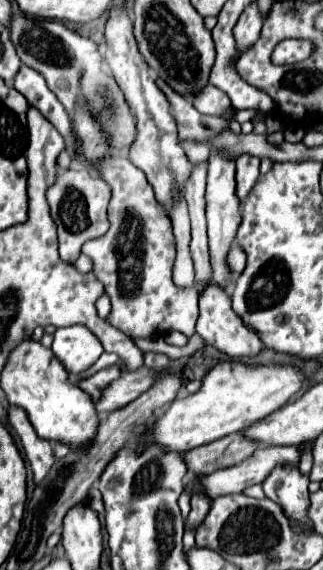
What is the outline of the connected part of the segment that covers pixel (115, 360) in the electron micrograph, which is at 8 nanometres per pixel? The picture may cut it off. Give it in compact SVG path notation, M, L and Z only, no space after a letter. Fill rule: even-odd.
M102 354L100 358L98 358L98 362L92 366L92 368L88 368L86 372L82 372L78 378L84 378L84 376L90 376L90 374L94 374L94 372L98 372L98 370L102 370L102 368L110 368L112 364L120 364L120 370L124 372L124 362L116 356L116 354Z

